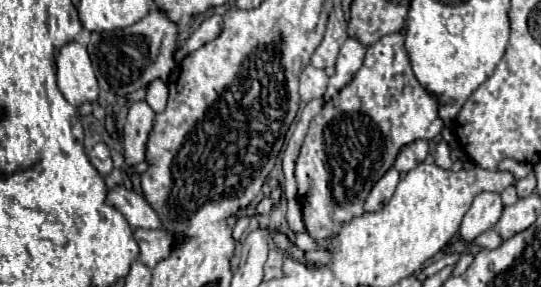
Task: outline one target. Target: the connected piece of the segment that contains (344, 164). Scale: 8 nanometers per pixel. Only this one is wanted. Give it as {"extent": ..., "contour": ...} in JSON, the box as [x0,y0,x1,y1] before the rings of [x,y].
{"extent":[295,32,443,240],"contour":[[[395,32],[383,36],[379,42],[371,44],[365,54],[365,62],[357,76],[341,90],[341,98],[331,98],[323,110],[313,118],[307,138],[301,146],[299,164],[295,166],[295,178],[299,178],[299,204],[303,208],[303,220],[307,234],[315,240],[333,236],[343,222],[363,214],[363,202],[371,192],[373,184],[393,166],[401,146],[413,140],[431,140],[443,130],[443,120],[439,116],[439,102],[429,94],[415,78],[409,56],[405,50],[405,36]]]}

